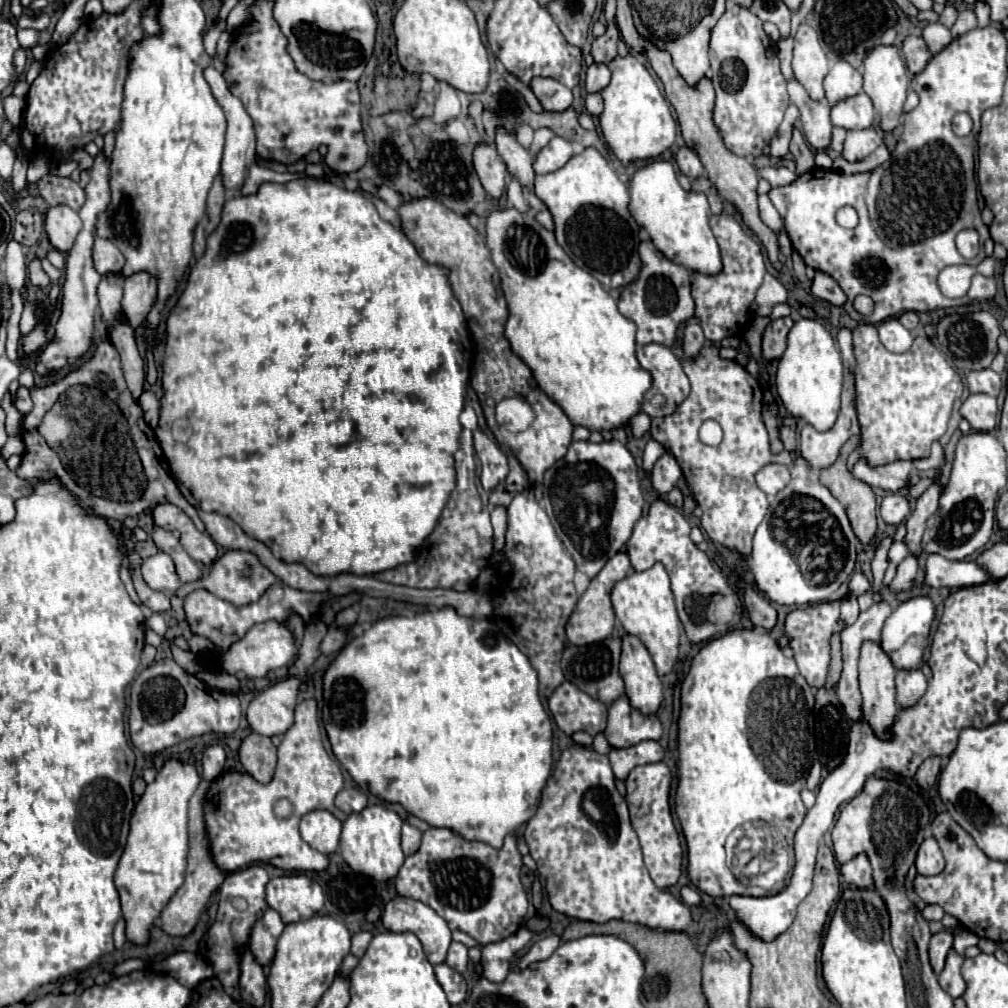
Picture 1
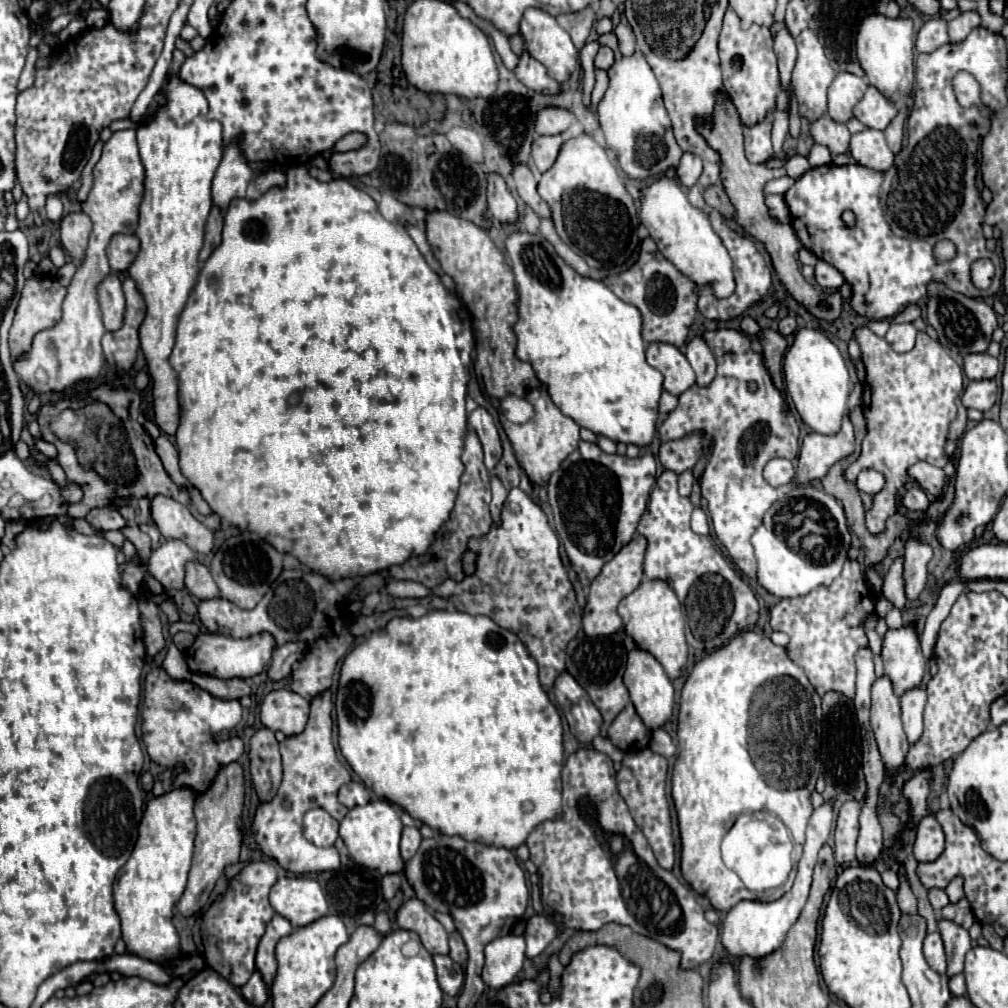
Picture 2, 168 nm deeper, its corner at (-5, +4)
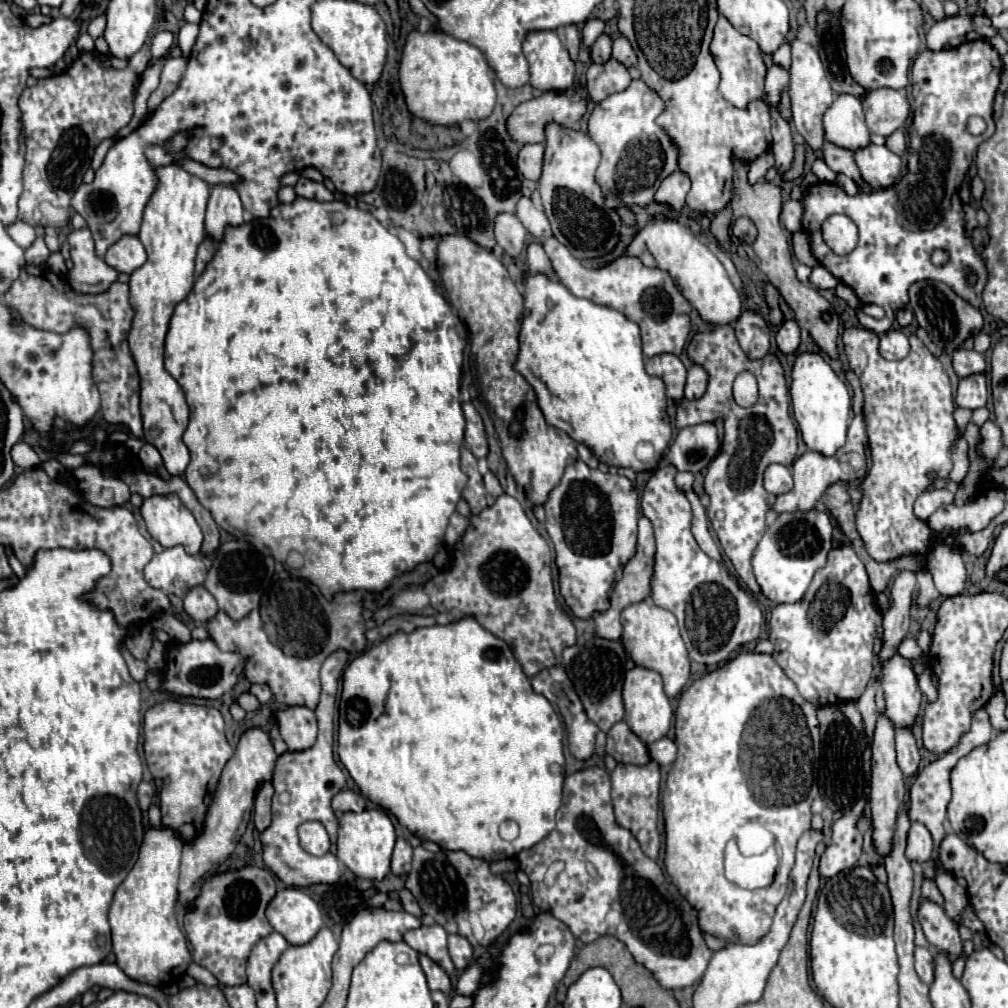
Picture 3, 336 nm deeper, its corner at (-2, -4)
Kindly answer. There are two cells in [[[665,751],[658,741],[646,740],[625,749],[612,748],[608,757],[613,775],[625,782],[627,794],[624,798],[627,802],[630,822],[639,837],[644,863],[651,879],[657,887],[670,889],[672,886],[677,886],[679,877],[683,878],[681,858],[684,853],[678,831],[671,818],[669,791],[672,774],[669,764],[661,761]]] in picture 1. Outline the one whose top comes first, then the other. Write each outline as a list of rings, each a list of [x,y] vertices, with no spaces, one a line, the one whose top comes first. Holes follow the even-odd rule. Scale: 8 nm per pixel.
[[[646,740],[625,749],[612,748],[611,752],[608,753],[608,757],[613,775],[618,780],[624,781],[627,779],[630,769],[661,761],[664,758],[665,751],[658,741]]]
[[[659,761],[630,769],[627,779],[624,780],[627,789],[624,798],[627,802],[630,822],[639,837],[644,863],[651,879],[661,889],[677,886],[679,877],[683,878],[681,858],[684,853],[669,807],[671,779],[669,764]]]

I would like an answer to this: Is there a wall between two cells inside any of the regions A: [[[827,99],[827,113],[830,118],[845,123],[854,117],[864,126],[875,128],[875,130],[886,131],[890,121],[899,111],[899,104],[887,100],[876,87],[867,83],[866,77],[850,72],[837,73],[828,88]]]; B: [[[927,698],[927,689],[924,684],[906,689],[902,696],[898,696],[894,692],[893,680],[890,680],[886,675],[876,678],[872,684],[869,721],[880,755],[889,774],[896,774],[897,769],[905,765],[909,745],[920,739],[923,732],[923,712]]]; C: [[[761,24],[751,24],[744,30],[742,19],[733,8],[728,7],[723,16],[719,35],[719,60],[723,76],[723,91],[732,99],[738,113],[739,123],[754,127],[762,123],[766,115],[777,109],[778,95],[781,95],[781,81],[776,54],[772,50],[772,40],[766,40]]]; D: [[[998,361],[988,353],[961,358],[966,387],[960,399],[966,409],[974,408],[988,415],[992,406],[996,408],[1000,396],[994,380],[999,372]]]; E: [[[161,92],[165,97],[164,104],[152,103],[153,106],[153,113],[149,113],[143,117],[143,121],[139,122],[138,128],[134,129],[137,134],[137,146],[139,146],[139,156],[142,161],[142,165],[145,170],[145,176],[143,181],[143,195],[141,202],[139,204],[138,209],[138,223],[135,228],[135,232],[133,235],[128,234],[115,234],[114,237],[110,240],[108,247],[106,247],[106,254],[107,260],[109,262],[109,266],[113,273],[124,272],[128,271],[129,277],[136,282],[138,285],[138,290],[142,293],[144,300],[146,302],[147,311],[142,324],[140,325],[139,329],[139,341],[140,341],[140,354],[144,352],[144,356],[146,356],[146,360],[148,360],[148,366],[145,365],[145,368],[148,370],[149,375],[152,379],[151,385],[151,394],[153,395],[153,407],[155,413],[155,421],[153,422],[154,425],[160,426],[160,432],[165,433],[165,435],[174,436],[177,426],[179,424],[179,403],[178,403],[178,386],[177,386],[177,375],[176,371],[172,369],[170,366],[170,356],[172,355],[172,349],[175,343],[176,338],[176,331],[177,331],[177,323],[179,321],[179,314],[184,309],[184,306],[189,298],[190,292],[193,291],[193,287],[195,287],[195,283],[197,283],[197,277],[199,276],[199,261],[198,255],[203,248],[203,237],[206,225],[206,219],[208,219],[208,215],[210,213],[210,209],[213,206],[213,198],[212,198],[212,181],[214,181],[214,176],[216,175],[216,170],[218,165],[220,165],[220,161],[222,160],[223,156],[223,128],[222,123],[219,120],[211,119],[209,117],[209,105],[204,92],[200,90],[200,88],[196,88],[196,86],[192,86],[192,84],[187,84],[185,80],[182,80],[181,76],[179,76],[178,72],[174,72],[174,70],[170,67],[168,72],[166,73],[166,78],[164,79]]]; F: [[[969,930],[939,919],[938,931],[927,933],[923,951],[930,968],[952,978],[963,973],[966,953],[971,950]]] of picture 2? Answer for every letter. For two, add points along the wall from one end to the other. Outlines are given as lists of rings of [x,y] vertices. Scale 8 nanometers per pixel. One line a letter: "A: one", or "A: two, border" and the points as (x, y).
A: two, border (868, 84), (863, 95), (852, 108), (853, 116)
B: two, border (899, 696), (902, 727), (909, 744)
C: one
D: two, border (993, 379), (978, 379), (966, 382)
E: two, border (132, 235), (138, 240), (139, 247), (136, 255), (127, 267), (128, 270)
F: two, border (939, 930), (946, 959), (945, 974)

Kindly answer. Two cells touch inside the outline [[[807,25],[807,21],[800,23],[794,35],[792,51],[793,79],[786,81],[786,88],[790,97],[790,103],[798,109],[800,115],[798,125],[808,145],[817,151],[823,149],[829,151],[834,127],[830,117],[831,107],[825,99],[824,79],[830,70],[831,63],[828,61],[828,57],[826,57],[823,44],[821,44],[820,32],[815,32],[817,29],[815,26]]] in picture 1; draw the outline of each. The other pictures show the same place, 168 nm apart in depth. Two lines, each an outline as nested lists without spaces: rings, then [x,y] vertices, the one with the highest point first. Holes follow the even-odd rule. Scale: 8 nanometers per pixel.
[[[807,21],[800,23],[794,35],[793,78],[805,87],[811,100],[823,101],[825,99],[824,79],[831,63],[821,44],[820,32],[815,32],[817,29],[815,26],[807,25]]]
[[[794,78],[786,81],[786,88],[790,103],[798,109],[800,115],[798,125],[808,145],[817,151],[823,149],[829,151],[834,127],[830,117],[831,107],[826,99],[811,100],[805,87]]]

